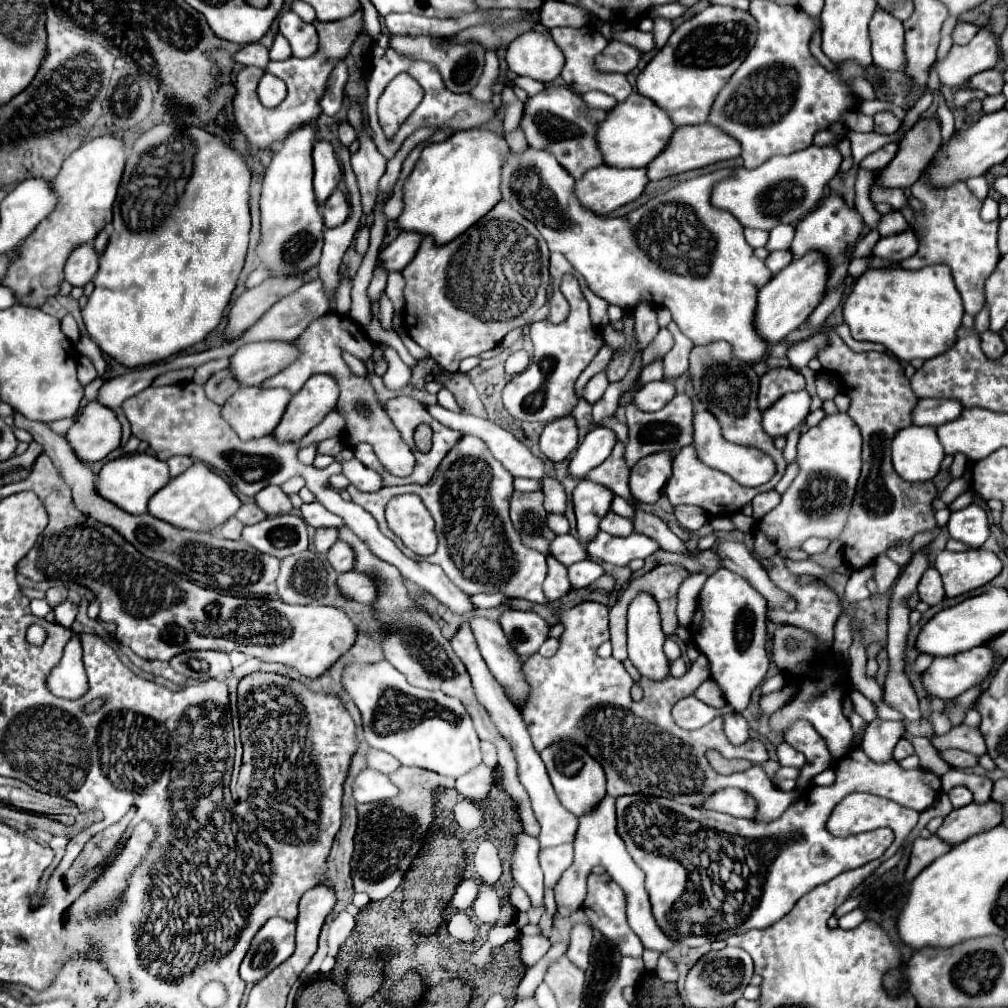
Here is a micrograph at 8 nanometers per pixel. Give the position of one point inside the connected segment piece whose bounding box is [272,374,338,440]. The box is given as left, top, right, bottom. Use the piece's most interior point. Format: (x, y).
(320, 394)

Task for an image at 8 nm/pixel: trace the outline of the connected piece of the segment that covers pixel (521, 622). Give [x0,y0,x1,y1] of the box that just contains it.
[500,610,550,656]

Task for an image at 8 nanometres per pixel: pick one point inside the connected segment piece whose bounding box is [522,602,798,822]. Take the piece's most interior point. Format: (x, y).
(576, 696)

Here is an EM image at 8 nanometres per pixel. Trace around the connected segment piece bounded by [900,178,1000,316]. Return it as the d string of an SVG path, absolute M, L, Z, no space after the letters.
M922 178L910 186L912 196L922 202L922 210L914 212L914 234L918 238L918 252L912 258L900 262L906 270L918 270L930 264L948 264L956 288L964 300L964 310L970 316L976 316L984 308L984 280L996 268L1000 260L998 240L998 222L986 224L980 218L982 200L976 198L964 182L954 184L948 190L934 190Z

